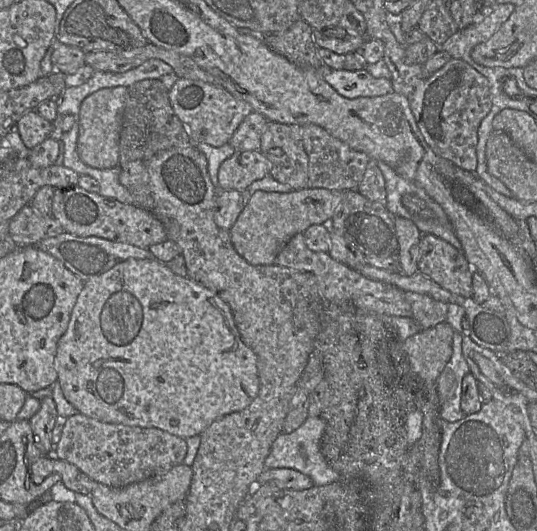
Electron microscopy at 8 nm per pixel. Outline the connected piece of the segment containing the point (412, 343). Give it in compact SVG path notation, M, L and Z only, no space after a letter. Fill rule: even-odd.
M447 321L423 329L402 342L412 369L427 383L436 384L452 356L455 330Z

